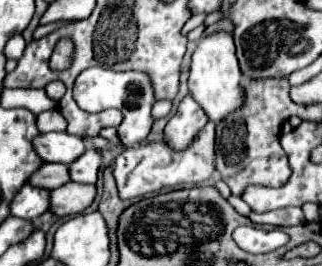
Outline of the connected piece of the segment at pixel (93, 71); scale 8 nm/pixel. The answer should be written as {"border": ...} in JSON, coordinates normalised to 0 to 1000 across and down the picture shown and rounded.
{"border":[[[283,252],[258,267],[227,327],[227,372],[239,395],[276,425],[307,425],[339,402],[363,402],[382,417],[382,462],[363,477],[363,508],[376,523],[376,553],[407,553],[457,523],[475,447],[469,402],[481,387],[469,305],[450,274],[432,267],[345,267],[320,252]]]}

